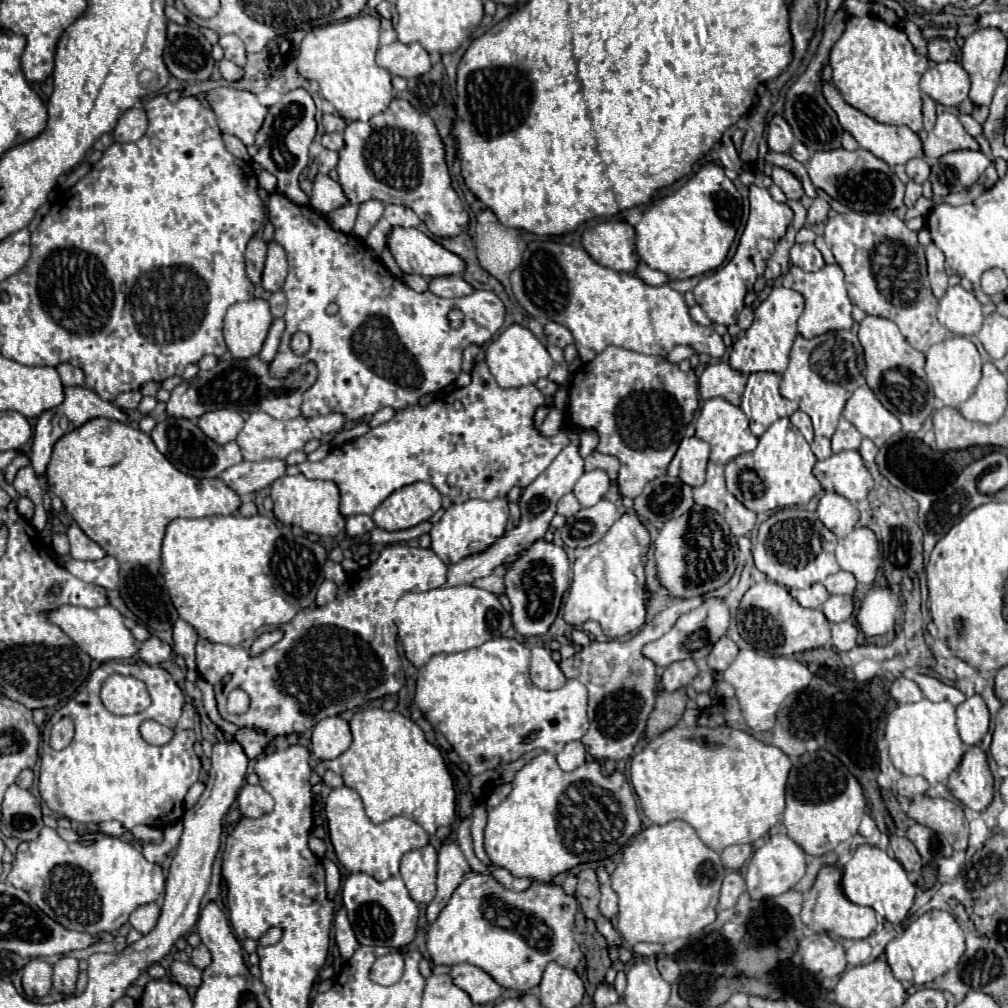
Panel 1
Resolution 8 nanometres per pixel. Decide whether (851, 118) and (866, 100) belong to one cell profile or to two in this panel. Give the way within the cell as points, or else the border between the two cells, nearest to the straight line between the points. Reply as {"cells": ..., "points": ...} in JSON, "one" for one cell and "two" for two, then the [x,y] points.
{"cells":"two","points":[[832,83],[851,107],[855,107],[861,113],[865,113],[867,117],[871,117],[871,119],[875,119],[879,123],[898,125]]}

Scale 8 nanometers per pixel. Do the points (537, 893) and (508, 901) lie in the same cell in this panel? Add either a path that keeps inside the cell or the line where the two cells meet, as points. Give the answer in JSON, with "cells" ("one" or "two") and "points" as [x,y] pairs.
{"cells":"one","points":[[522,897]]}

